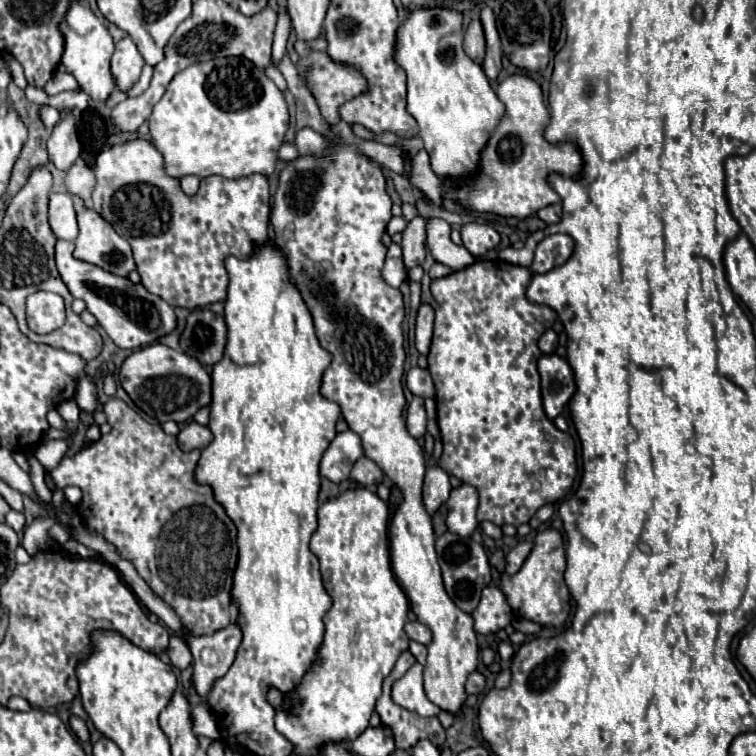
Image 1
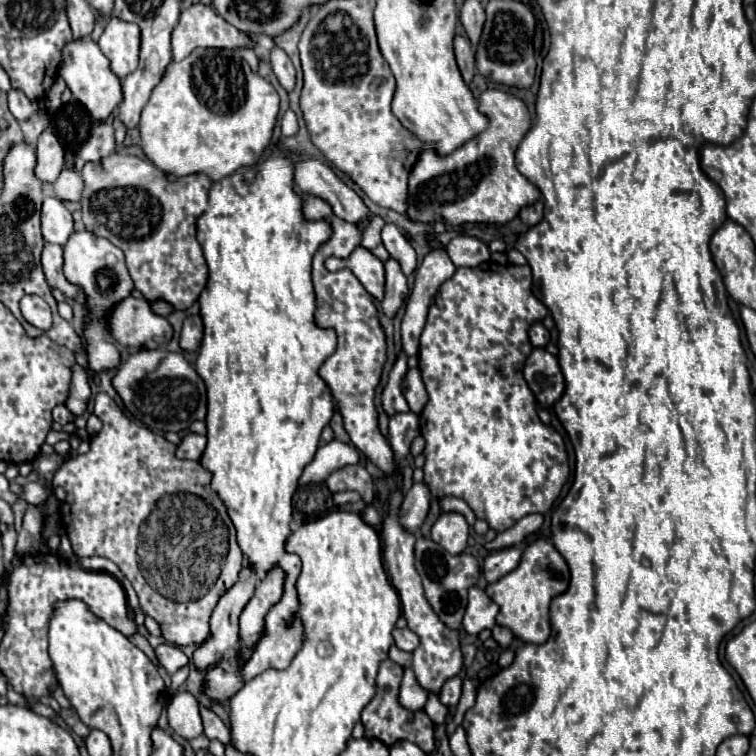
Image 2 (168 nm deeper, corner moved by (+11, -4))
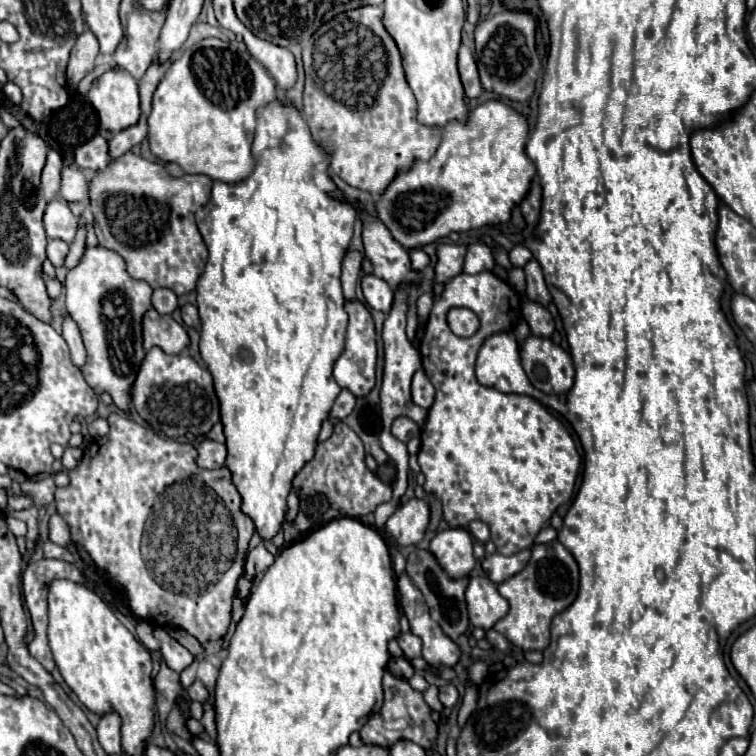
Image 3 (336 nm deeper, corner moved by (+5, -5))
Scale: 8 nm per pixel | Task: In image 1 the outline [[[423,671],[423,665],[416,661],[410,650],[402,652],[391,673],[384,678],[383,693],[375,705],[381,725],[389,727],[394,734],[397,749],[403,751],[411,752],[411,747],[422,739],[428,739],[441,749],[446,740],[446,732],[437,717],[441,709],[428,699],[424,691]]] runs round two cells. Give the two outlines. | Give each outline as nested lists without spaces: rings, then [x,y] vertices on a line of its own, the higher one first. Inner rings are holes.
[[[410,650],[404,651],[400,654],[391,673],[384,678],[383,693],[381,694],[381,697],[377,699],[375,712],[380,716],[381,725],[389,727],[389,730],[394,734],[397,749],[411,752],[411,747],[416,745],[416,743],[422,739],[428,739],[428,741],[433,743],[435,747],[441,749],[443,743],[445,743],[444,741],[446,740],[447,735],[444,727],[440,724],[438,717],[421,717],[418,714],[413,714],[412,711],[408,711],[408,709],[404,709],[404,707],[400,707],[400,705],[394,703],[391,697],[391,686],[394,685],[394,681],[403,677],[406,674],[406,671],[408,671],[408,668],[412,667],[413,663],[417,663],[417,661],[412,653],[410,653]]]
[[[413,663],[406,674],[394,681],[391,686],[391,697],[394,703],[418,714],[421,717],[438,716],[440,707],[432,703],[426,696],[423,686],[424,667],[421,663]]]

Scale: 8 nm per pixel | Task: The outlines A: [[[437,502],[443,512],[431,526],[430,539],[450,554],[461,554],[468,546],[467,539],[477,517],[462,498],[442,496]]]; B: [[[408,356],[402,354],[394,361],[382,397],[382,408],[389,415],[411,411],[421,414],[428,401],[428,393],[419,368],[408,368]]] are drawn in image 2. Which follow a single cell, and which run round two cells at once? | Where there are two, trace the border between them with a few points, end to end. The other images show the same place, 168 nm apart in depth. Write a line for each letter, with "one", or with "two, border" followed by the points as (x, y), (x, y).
A: two, border (443, 512), (459, 512), (470, 528)
B: two, border (408, 368), (403, 375), (400, 387), (410, 410)

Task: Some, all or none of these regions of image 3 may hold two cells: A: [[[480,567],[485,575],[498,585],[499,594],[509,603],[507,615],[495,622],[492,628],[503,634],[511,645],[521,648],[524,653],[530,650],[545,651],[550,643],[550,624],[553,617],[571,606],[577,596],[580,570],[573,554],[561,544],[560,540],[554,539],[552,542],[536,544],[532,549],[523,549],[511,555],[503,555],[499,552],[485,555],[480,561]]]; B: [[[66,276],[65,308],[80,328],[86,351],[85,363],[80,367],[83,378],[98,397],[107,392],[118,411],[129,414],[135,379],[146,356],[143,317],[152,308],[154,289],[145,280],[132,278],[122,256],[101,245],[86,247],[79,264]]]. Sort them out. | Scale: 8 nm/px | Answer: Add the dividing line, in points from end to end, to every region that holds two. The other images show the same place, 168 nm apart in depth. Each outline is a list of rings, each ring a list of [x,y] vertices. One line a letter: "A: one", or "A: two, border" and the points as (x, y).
A: two, border (531, 549), (529, 558), (524, 566), (498, 585)
B: one

